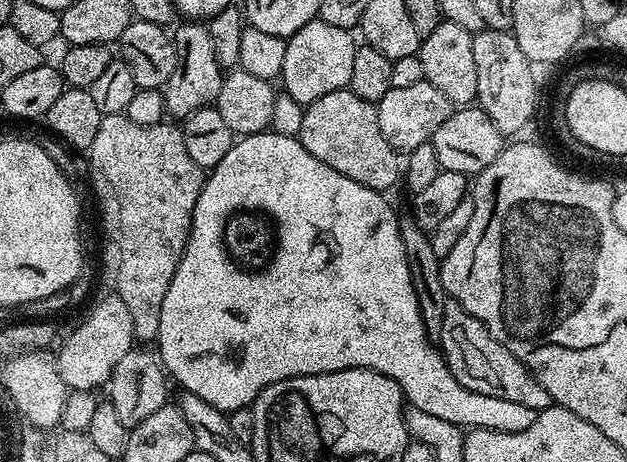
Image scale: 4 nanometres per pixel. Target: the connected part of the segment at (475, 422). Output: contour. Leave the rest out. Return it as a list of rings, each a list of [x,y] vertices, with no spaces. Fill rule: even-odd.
[[[267,130],[235,139],[232,150],[228,150],[228,154],[220,158],[218,165],[209,169],[208,175],[202,181],[200,198],[196,202],[186,249],[180,258],[180,266],[176,266],[172,286],[168,286],[168,294],[164,294],[164,306],[160,306],[160,330],[156,341],[156,352],[169,379],[173,383],[175,380],[182,392],[196,394],[196,398],[208,402],[208,406],[229,414],[241,408],[251,407],[255,398],[269,384],[293,376],[311,376],[349,368],[367,368],[392,378],[392,382],[400,386],[405,403],[409,407],[424,410],[436,418],[444,418],[444,422],[457,424],[463,430],[471,428],[497,432],[528,430],[528,426],[536,422],[539,412],[532,410],[532,406],[520,406],[520,402],[508,402],[508,398],[492,398],[460,386],[441,351],[435,347],[424,330],[424,322],[420,318],[420,306],[416,306],[416,290],[412,290],[412,274],[408,274],[408,258],[404,258],[404,242],[400,238],[398,229],[400,216],[399,213],[394,213],[393,206],[386,199],[383,193],[372,190],[368,186],[360,186],[360,182],[352,182],[352,178],[344,178],[344,174],[336,174],[336,170],[332,170],[332,166],[324,166],[320,158],[312,158],[312,154],[304,150],[297,136],[285,136]]]

